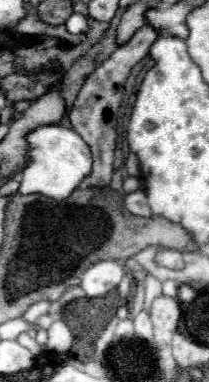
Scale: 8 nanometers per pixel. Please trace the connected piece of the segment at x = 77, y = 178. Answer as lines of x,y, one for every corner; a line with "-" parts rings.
44,125
28,135
30,151
28,163
22,171
22,181
18,187
20,195
40,193
56,201
64,201
72,195
72,191
90,175
92,171
92,155
86,141
70,127
62,125

